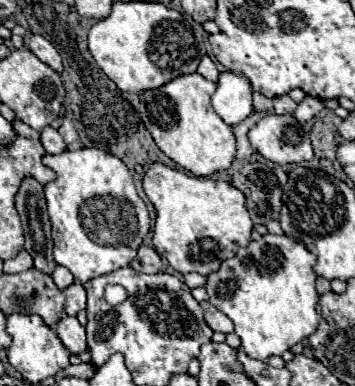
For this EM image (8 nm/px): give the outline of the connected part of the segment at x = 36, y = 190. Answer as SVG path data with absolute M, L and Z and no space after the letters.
M26 178L16 194L16 210L24 228L24 250L32 256L34 268L52 274L56 262L52 258L52 236L50 236L50 220L46 212L44 186L40 186L34 178Z

